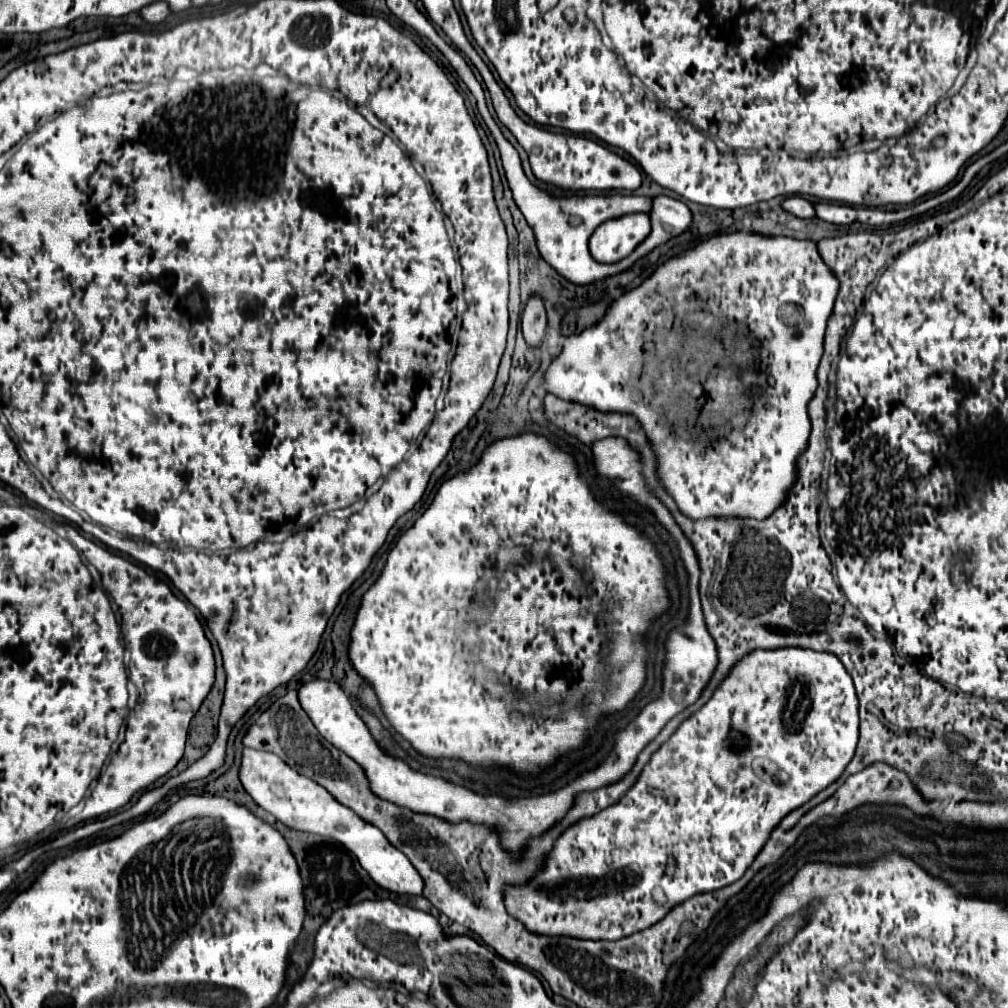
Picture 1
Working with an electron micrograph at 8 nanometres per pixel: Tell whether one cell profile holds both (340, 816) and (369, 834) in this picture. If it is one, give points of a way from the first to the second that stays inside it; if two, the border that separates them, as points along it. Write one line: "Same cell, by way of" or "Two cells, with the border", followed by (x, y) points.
Same cell, by way of (368, 834)

